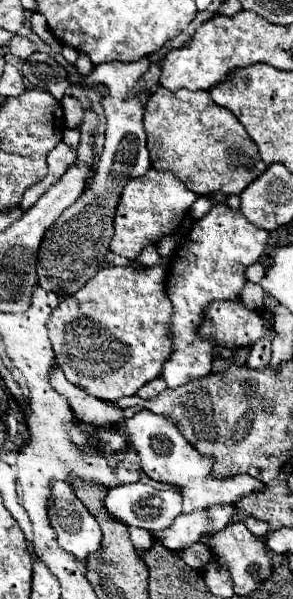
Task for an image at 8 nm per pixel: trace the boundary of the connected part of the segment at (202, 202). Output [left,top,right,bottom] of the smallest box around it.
[190,197,214,219]

